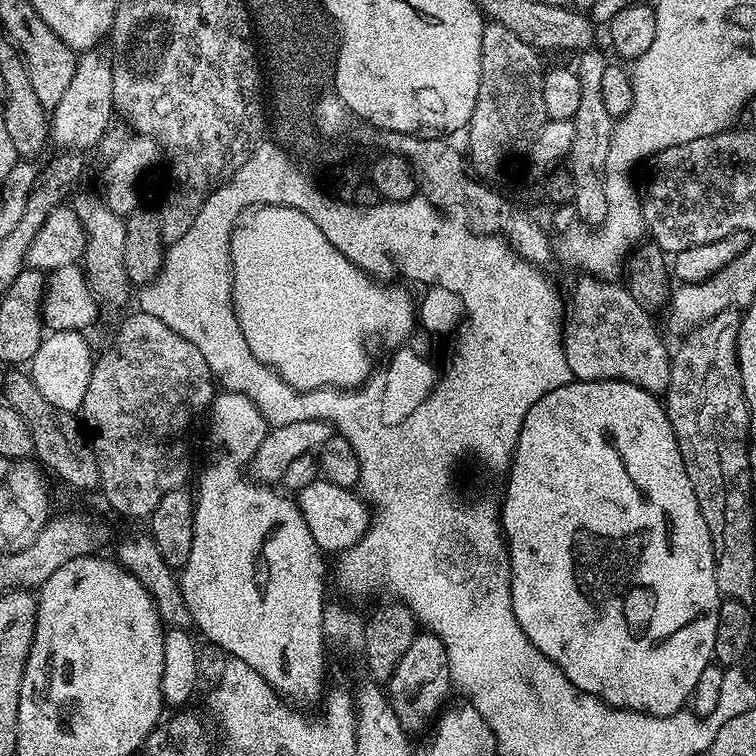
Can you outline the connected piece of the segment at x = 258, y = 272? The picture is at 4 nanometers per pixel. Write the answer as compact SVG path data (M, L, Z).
M266 204L257 207L247 219L232 234L230 262L232 305L250 354L302 392L348 384L358 386L371 373L368 363L372 352L381 345L396 344L408 332L412 323L408 296L396 292L396 288L384 292L384 288L374 287L372 277L339 252L302 210Z

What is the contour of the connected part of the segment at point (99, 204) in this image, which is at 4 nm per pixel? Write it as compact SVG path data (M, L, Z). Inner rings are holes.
M77 191L71 197L70 207L78 216L86 234L86 246L82 257L84 275L88 277L88 285L101 305L109 304L112 308L120 308L128 300L128 275L124 265L124 247L126 246L125 217L114 214L110 206L106 206L103 195L92 192Z

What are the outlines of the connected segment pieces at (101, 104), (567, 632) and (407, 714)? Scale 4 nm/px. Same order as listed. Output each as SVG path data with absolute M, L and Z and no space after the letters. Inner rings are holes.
M103 47L89 48L79 53L74 78L62 97L62 102L50 112L50 140L60 150L92 148L108 132L114 117L114 74L112 57Z
M573 379L572 383L566 386L558 386L558 390L544 393L542 398L538 398L538 402L534 402L534 406L530 406L530 410L526 414L520 437L516 443L516 454L512 458L506 479L508 479L508 489L504 492L504 508L502 504L502 511L499 513L498 519L504 529L504 539L508 541L508 561L512 567L514 618L518 618L518 626L522 626L526 638L530 638L530 642L534 642L534 646L538 646L548 658L553 660L562 670L562 674L566 674L566 678L570 678L570 682L574 682L574 686L578 686L580 692L594 694L598 699L611 704L613 708L626 708L629 712L645 712L651 716L669 716L681 711L693 699L693 692L698 684L698 678L701 677L702 670L705 670L708 664L713 663L716 655L722 597L716 581L716 555L714 554L714 542L710 534L710 526L706 526L706 518L702 518L702 510L698 506L694 486L686 474L686 466L682 462L682 454L678 450L678 438L674 438L674 426L670 422L668 409L662 403L661 397L655 392L647 392L625 380Z
M417 631L414 642L410 642L410 648L406 650L406 654L402 654L394 674L386 682L386 695L391 701L398 722L408 734L420 732L424 727L427 729L439 717L446 704L444 699L453 688L446 646L442 646L442 642L433 632Z

